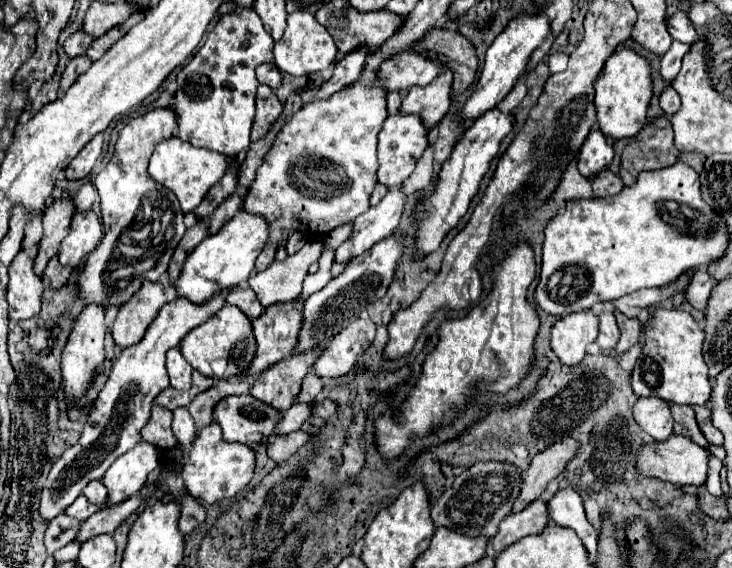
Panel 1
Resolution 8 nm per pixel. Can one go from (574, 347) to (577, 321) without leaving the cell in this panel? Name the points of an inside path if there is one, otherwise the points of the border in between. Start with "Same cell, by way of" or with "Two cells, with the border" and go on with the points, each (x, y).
Same cell, by way of (575, 334)

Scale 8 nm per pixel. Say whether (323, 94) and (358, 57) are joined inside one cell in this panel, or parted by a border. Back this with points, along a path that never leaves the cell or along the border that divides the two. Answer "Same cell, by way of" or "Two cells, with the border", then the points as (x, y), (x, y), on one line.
Same cell, by way of (345, 80)

